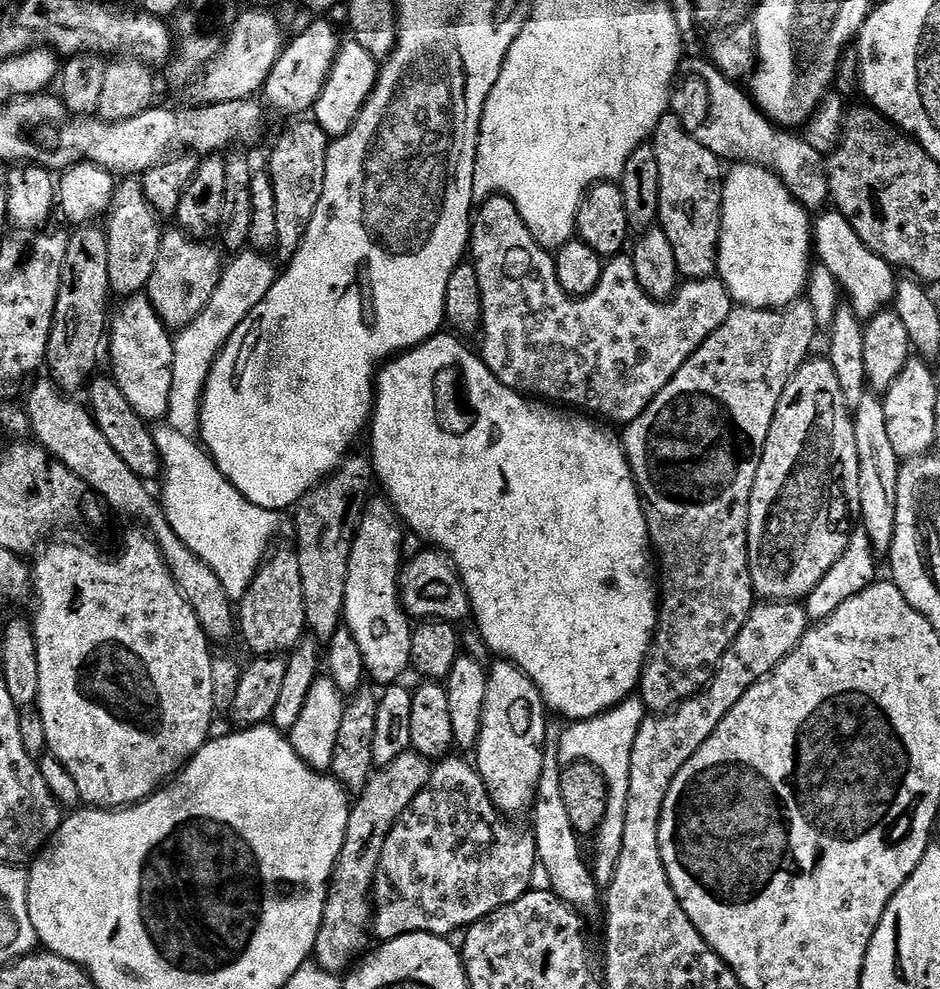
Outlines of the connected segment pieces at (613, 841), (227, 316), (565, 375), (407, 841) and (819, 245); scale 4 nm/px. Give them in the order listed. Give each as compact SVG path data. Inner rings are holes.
M629 698L600 716L569 723L568 729L560 736L561 765L586 762L597 768L606 778L608 787L606 818L602 818L602 826L596 831L594 837L596 857L591 857L590 860L590 867L597 885L600 886L607 886L612 881L618 867L619 854L622 853L626 802L630 787L630 750L634 750L634 738L638 738L638 730L645 715L643 702L639 698Z
M244 250L232 259L234 260L227 261L226 267L221 271L214 298L210 298L206 310L202 310L202 314L198 314L198 318L194 318L188 328L174 336L174 370L166 424L168 428L178 430L178 434L195 437L199 433L200 397L204 394L210 370L234 330L238 330L250 310L254 310L254 306L258 306L258 302L266 298L278 275L278 268L268 261L271 259L255 250Z
M499 194L491 195L485 200L487 201L481 210L479 207L473 219L470 236L526 236L526 248L470 248L470 256L476 265L476 273L478 274L478 286L482 290L482 318L480 319L482 335L479 337L481 340L478 352L484 364L494 374L494 378L498 378L498 382L502 382L508 388L513 388L515 392L523 392L529 398L539 398L541 401L551 402L556 406L567 406L569 409L579 410L581 413L591 414L596 418L603 418L605 421L613 420L613 422L608 421L613 425L627 426L646 411L652 399L672 381L674 374L678 374L678 370L682 370L682 366L698 350L698 346L702 346L702 342L706 342L706 338L710 334L714 334L714 330L718 330L718 326L722 326L722 322L726 322L726 318L730 318L734 301L723 280L719 278L689 280L681 283L672 299L655 300L650 298L650 294L646 294L646 290L642 290L642 286L638 286L638 278L634 274L632 261L624 254L613 256L605 263L602 278L590 295L579 298L568 296L566 290L562 290L562 286L558 282L558 270L553 253L542 247L529 234L529 228L523 222L522 216L518 214L517 207L514 206L512 200Z
M445 759L433 767L430 782L420 791L418 798L414 798L414 802L410 802L410 806L404 811L402 818L398 818L398 822L386 838L386 846L382 846L378 870L372 883L374 915L371 931L374 933L375 939L377 936L377 941L394 940L400 935L410 934L411 932L429 932L431 935L451 937L451 932L458 931L457 933L459 933L461 930L477 924L480 920L484 920L491 912L496 912L499 908L505 908L508 904L518 902L518 898L522 898L533 887L532 875L538 872L535 831L529 830L527 827L525 827L526 829L515 828L512 825L515 823L506 818L504 813L499 812L494 806L494 802L482 782L480 773L476 771L475 767L469 761L467 764L464 760L452 759Z
M824 210L815 217L814 252L819 263L824 264L826 270L830 270L830 274L834 274L836 283L846 297L847 303L848 300L852 303L853 314L861 316L861 321L871 320L873 316L885 311L895 301L897 273L891 264L887 264L882 257L871 252L860 241L858 234L841 212Z

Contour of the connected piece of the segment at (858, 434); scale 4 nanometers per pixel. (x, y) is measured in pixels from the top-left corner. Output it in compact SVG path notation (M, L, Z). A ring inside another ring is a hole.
M867 394L855 401L852 425L858 446L858 466L860 467L860 494L858 516L864 519L863 531L868 533L870 542L877 553L884 554L892 547L894 522L896 521L896 491L901 459L894 454L894 446L886 431L884 401L879 395Z

